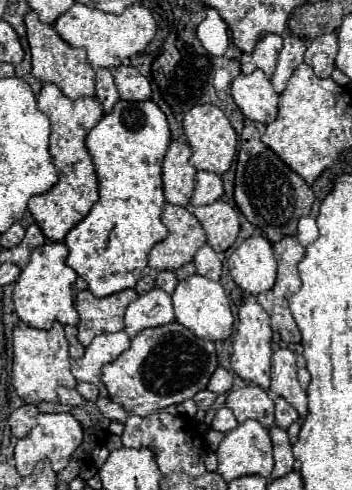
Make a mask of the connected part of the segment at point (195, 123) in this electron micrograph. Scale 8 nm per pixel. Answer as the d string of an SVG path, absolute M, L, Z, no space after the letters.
M197 105L197 107L189 109L183 117L183 129L185 129L187 143L193 149L193 155L191 155L189 161L195 169L211 171L211 173L217 173L217 175L223 175L225 171L229 171L229 167L233 163L233 157L237 153L237 133L235 133L229 119L219 107Z

